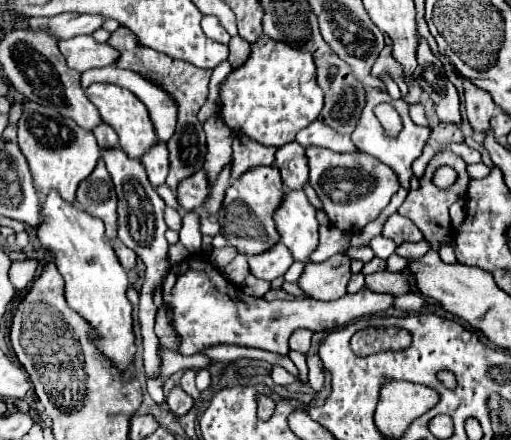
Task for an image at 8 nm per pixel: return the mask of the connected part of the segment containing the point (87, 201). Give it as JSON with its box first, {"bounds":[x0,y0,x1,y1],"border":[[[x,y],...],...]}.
{"bounds":[77,160,117,238],"border":[[[99,160],[91,176],[87,176],[87,180],[79,184],[77,206],[105,222],[107,238],[117,236],[117,196],[103,160]]]}

